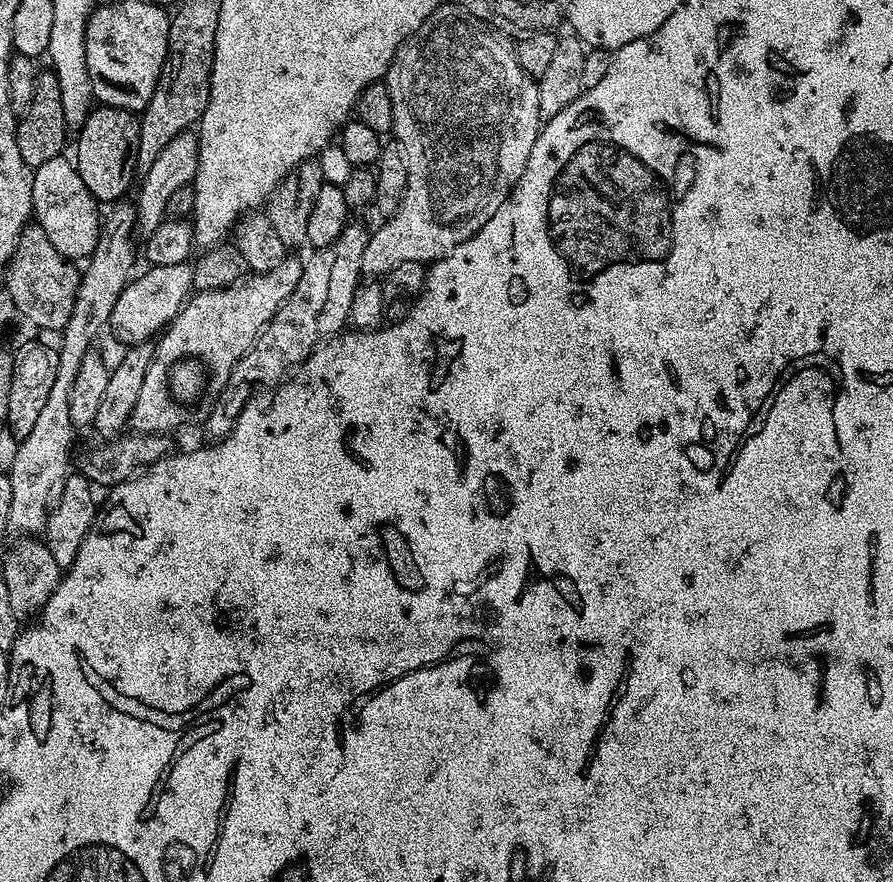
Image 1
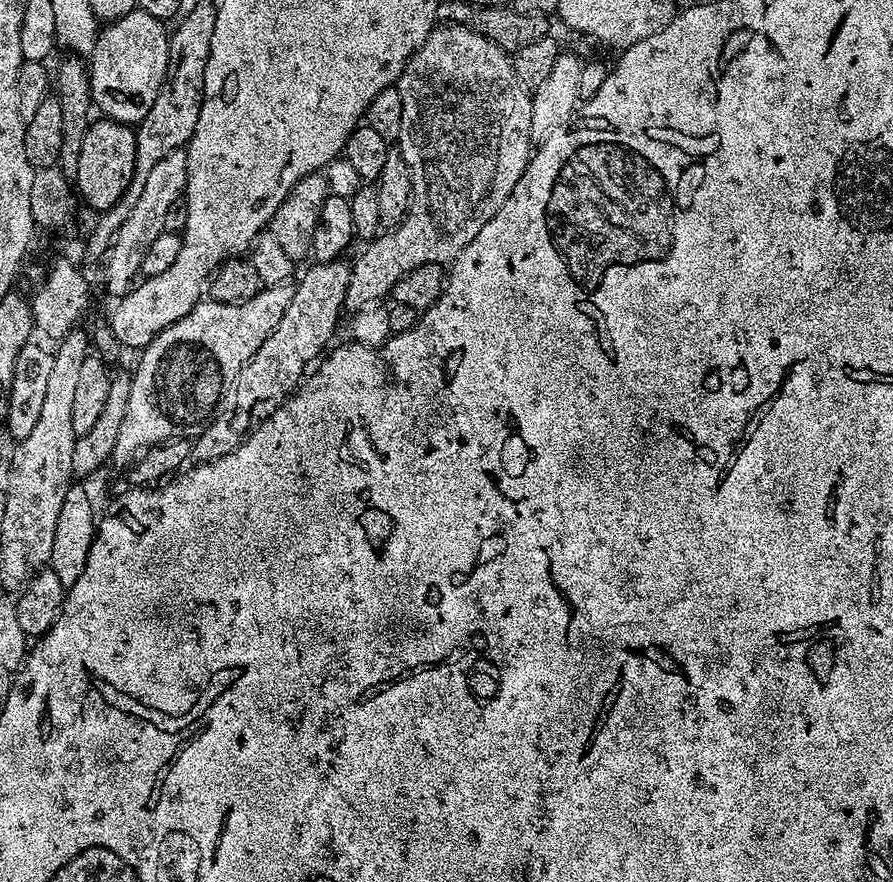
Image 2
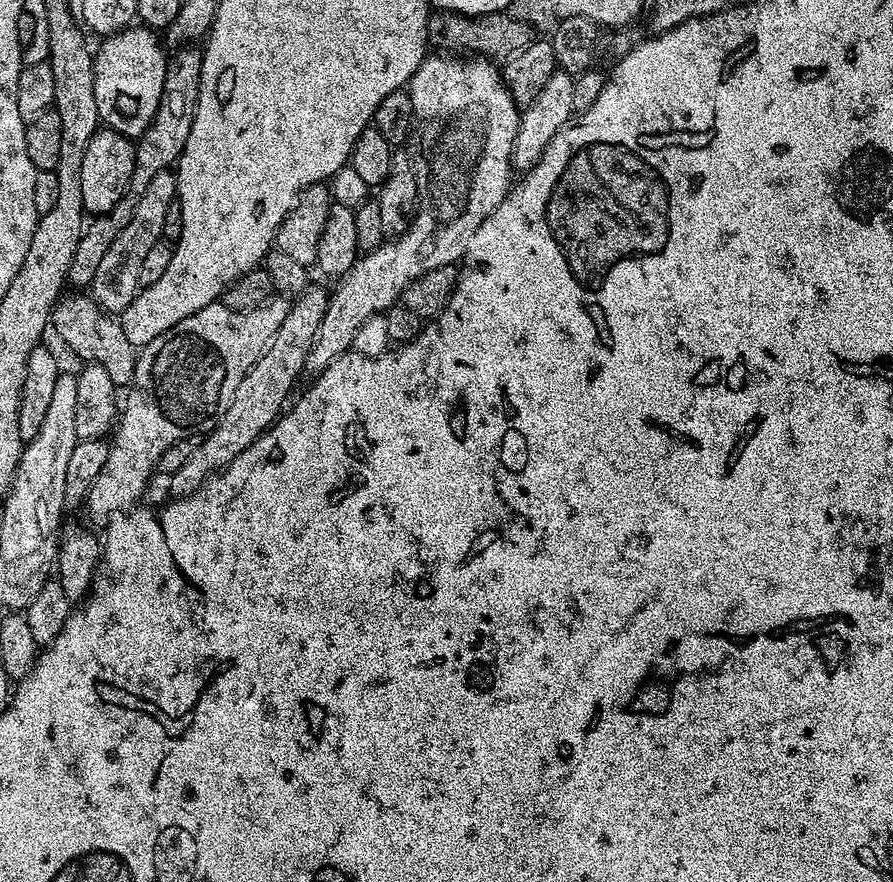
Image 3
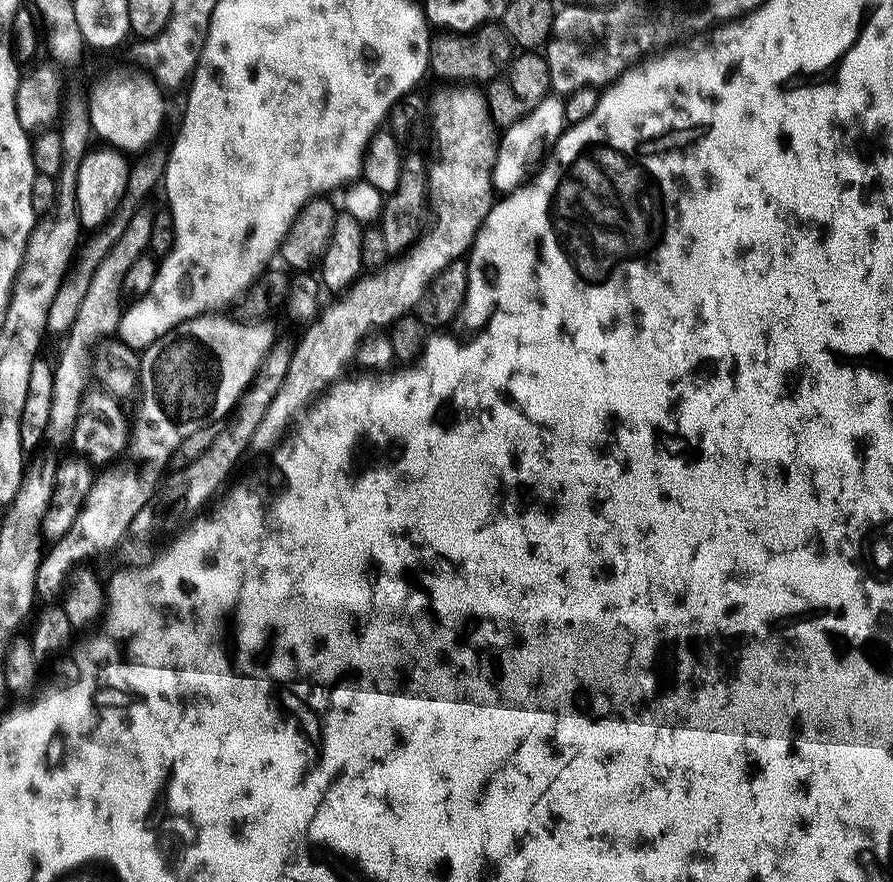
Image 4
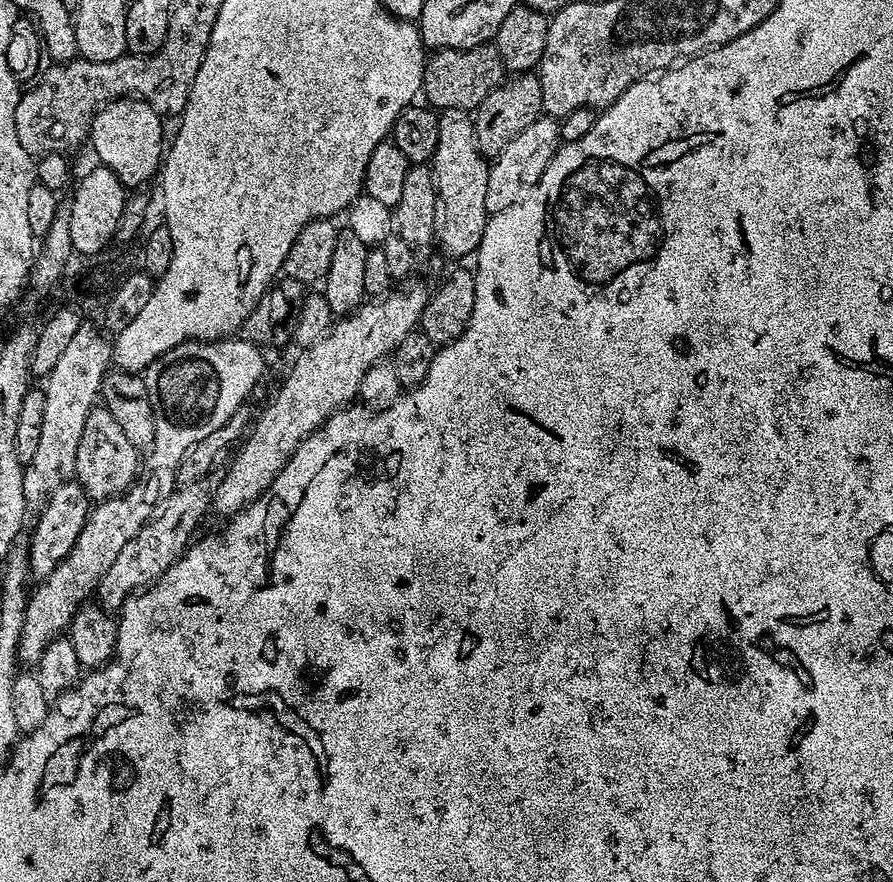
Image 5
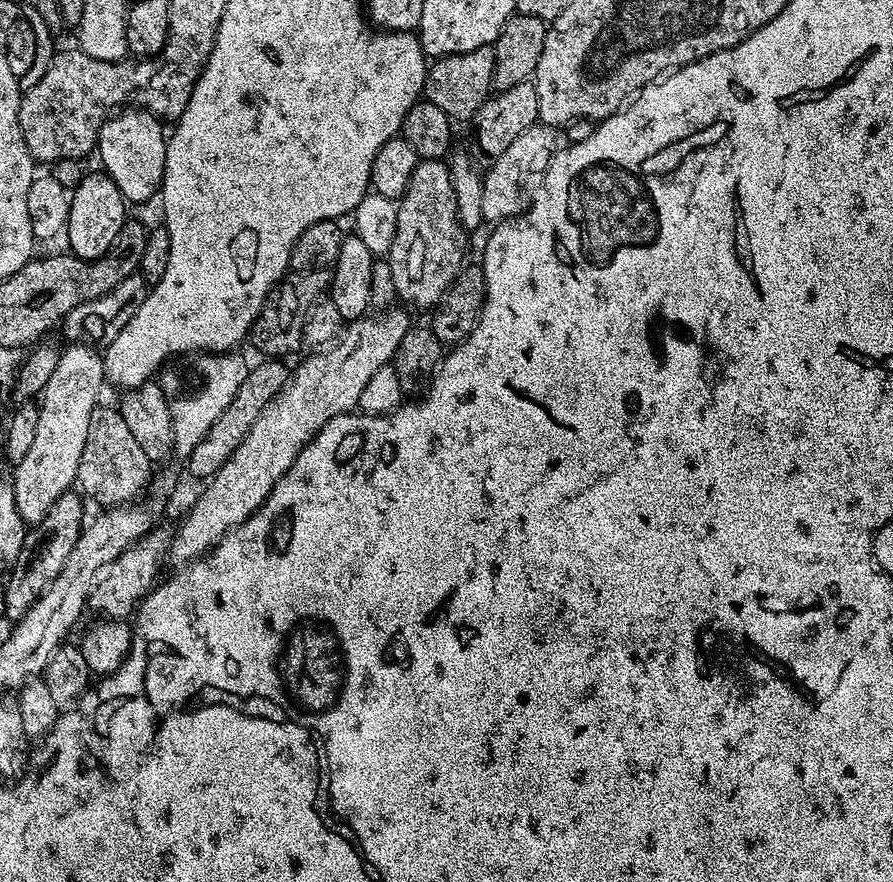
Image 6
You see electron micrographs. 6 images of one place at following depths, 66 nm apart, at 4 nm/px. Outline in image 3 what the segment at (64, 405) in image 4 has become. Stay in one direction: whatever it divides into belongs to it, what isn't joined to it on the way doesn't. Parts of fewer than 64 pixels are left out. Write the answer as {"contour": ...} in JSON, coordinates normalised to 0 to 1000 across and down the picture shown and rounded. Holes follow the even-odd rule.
{"contour":[[[191,194],[172,197],[155,234],[150,234],[150,243],[146,243],[146,252],[141,252],[141,256],[137,256],[128,274],[123,274],[119,288],[114,288],[114,297],[110,297],[110,306],[105,306],[105,315],[101,323],[101,339],[109,350],[121,356],[137,356],[150,339],[158,325],[156,304],[161,295],[171,289],[169,286],[174,283],[175,276],[180,276],[186,243],[194,239],[197,230],[196,198]]]}

